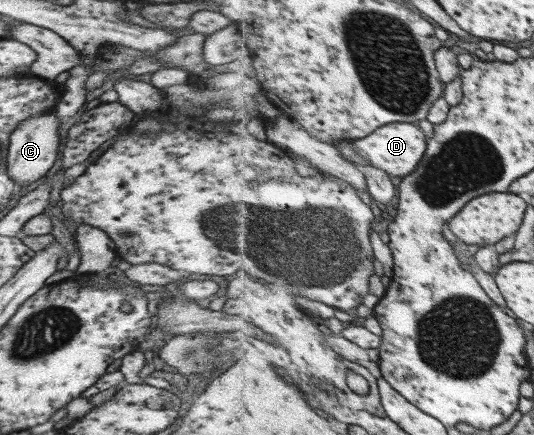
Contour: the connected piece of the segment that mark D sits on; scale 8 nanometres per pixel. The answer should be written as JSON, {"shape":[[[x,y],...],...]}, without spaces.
{"shape":[[[394,122],[375,130],[369,137],[354,140],[338,141],[338,150],[354,164],[375,166],[385,170],[391,176],[403,178],[412,174],[421,164],[428,149],[428,138],[418,124]]]}

